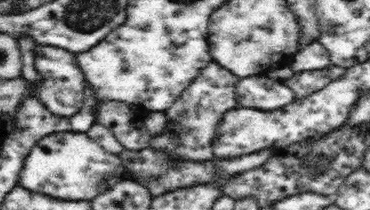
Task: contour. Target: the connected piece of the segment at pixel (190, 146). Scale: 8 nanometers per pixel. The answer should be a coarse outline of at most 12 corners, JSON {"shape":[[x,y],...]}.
{"shape":[[215,61],[163,111],[149,147],[211,160],[240,77]]}

